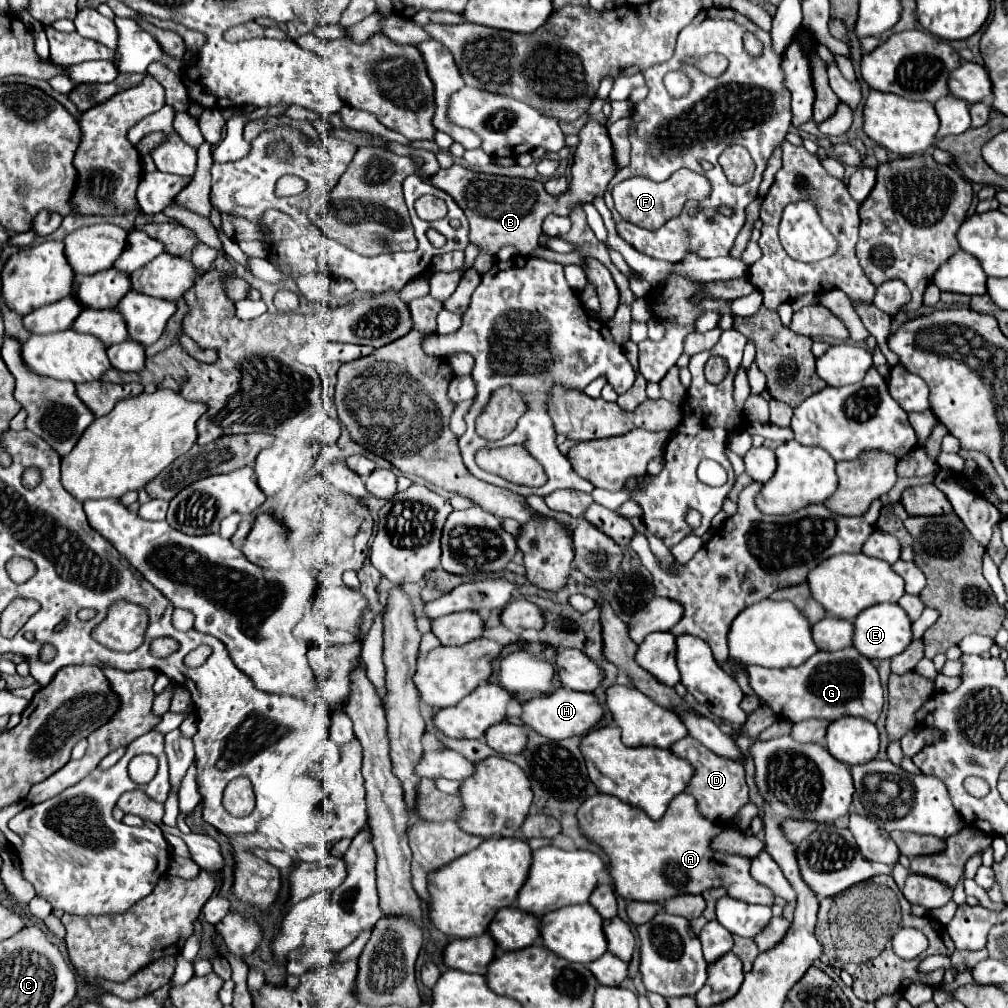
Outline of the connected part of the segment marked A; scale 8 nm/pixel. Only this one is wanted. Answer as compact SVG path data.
M601 792L581 804L577 818L583 834L607 852L615 890L625 900L663 902L679 894L703 894L705 890L723 886L731 898L773 906L775 894L767 886L755 882L749 874L751 858L739 854L717 854L711 850L711 840L723 830L723 826L703 818L695 798L687 792L673 798L669 810L657 822L641 808L629 806L617 796L605 796Z

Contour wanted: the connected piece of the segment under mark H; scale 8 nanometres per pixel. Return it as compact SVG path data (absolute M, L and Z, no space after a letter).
M559 688L549 696L537 696L529 702L525 702L521 720L527 726L531 726L535 732L539 732L551 740L563 740L563 738L571 738L571 736L585 736L591 728L597 726L597 722L603 718L603 714L605 714L605 710L597 702L595 694Z

